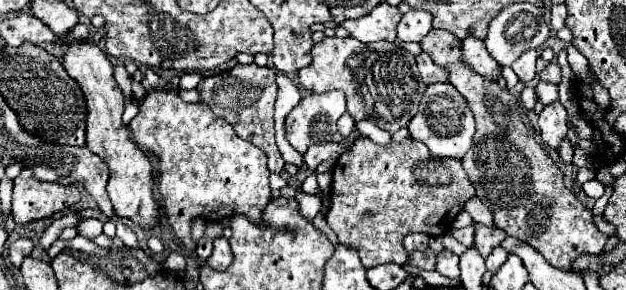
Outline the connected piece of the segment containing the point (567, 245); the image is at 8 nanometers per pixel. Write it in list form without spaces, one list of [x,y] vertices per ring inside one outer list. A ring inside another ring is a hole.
[[[435,28],[420,43],[422,51],[428,53],[436,65],[448,69],[448,81],[468,101],[476,117],[474,143],[464,155],[462,167],[468,173],[478,199],[492,211],[494,225],[532,245],[560,271],[572,271],[574,259],[584,253],[600,255],[608,237],[594,227],[592,213],[564,187],[564,175],[536,143],[528,115],[524,115],[524,109],[508,89],[500,89],[496,81],[476,75],[462,63],[460,45],[462,41],[456,35]]]

